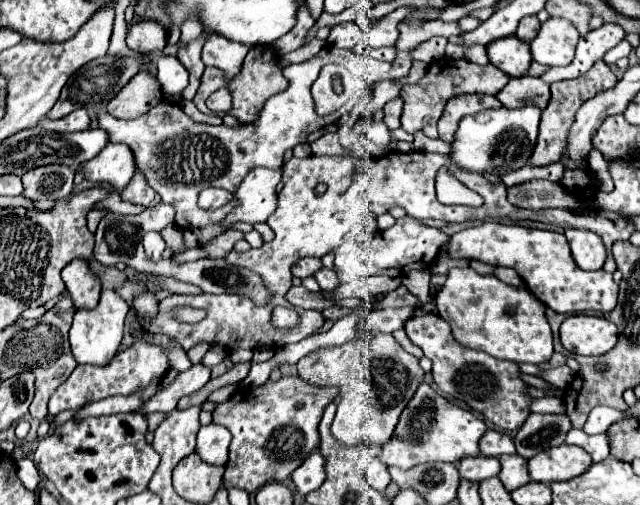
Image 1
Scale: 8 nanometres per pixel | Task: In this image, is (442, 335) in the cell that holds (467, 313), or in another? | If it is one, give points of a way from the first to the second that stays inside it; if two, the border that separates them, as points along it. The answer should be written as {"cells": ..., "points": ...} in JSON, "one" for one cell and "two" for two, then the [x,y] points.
{"cells":"two","points":[[439,316],[451,326],[453,335],[461,345],[487,352],[490,356],[500,360],[509,360],[518,364]]}

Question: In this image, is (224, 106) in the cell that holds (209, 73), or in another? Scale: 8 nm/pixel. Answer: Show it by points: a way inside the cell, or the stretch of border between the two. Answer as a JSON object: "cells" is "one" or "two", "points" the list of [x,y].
{"cells":"two","points":[[211,113],[208,106],[206,106],[206,100],[214,92],[217,92],[221,87],[228,86]]}

